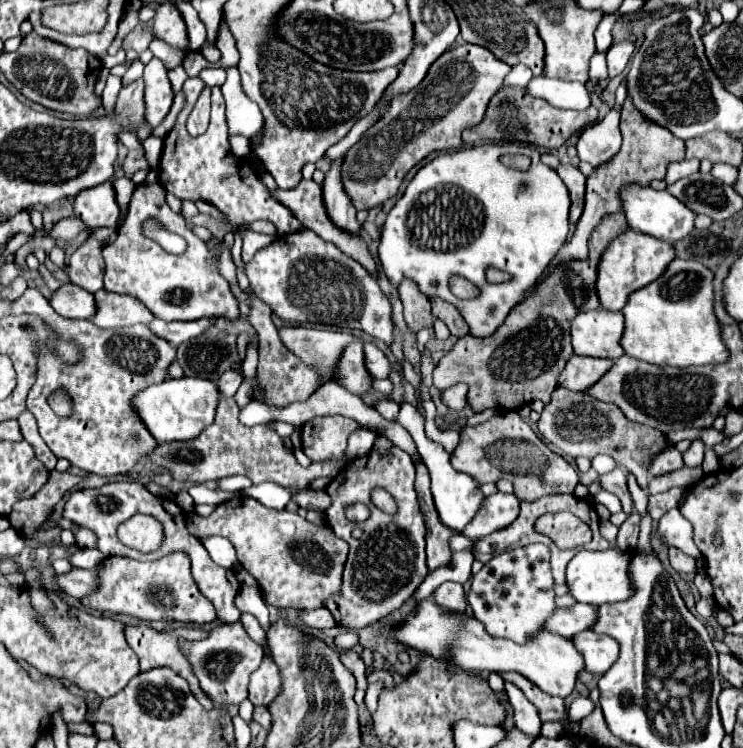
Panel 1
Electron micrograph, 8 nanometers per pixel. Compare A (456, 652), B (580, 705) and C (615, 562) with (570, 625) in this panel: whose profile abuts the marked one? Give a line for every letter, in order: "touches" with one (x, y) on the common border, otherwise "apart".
A: touches (557, 633)
B: apart
C: touches (588, 604)

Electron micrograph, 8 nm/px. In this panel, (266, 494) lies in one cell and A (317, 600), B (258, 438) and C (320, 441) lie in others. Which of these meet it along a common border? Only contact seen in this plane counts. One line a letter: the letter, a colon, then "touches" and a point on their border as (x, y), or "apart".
A: touches (263, 504)
B: touches (277, 483)
C: apart

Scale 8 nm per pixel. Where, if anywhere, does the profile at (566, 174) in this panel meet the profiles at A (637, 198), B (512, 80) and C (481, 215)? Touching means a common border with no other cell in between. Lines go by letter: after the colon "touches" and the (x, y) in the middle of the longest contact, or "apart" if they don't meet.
A: apart
B: apart
C: touches (568, 193)

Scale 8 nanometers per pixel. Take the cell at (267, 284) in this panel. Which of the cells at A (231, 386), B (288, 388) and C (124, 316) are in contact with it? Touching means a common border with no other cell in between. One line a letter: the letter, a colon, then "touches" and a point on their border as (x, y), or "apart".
A: apart
B: touches (264, 302)
C: apart

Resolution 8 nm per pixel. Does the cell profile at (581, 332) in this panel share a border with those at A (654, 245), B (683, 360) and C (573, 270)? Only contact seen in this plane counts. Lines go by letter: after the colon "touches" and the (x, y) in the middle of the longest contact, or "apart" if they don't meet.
A: touches (610, 310)
B: touches (622, 333)
C: touches (573, 320)

